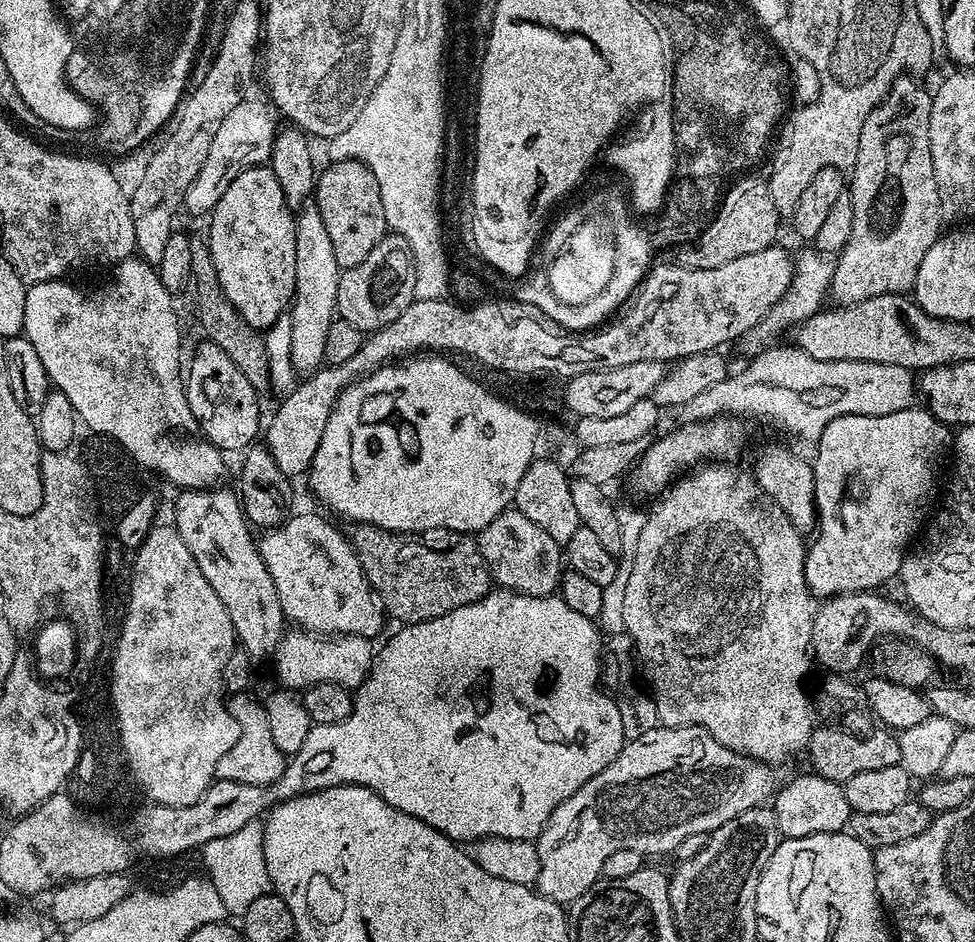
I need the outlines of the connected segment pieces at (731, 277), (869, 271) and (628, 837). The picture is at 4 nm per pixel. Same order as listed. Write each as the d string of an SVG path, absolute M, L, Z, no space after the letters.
M773 246L758 250L758 254L734 258L734 262L726 262L726 266L714 266L714 270L683 268L675 262L649 267L640 284L614 315L587 332L571 332L564 325L547 317L537 306L527 305L526 302L513 298L492 301L489 299L471 306L461 306L448 298L415 299L410 306L406 306L406 310L402 310L402 314L398 314L398 318L394 318L394 322L390 322L390 326L382 326L377 332L371 333L358 350L358 354L354 354L354 358L350 358L345 364L321 366L315 372L305 375L281 399L285 400L277 406L272 421L269 424L267 421L266 446L270 454L274 454L274 462L278 462L278 470L282 470L282 474L289 478L297 478L296 476L300 475L303 477L312 467L312 459L322 442L322 430L326 430L326 422L330 422L330 414L342 390L360 377L369 376L374 370L383 368L385 364L411 357L413 354L461 352L462 355L484 364L485 369L497 368L500 372L551 372L561 378L571 378L586 374L590 370L610 370L614 366L630 366L634 362L675 362L683 356L719 349L719 344L724 344L727 340L736 340L747 332L749 335L760 323L760 319L786 294L792 281L794 256L791 251L788 253L780 247Z
M912 74L898 77L892 83L892 89L885 94L884 101L870 110L866 122L862 122L856 163L850 169L854 222L850 225L850 238L846 246L835 257L830 289L831 299L836 299L833 301L837 305L857 304L887 292L911 293L916 287L918 266L922 258L926 258L926 250L930 250L942 234L938 182L934 182L934 158L930 158L932 92L916 80L919 79Z
M702 726L646 730L636 740L628 740L623 750L602 774L590 778L562 806L550 814L546 826L534 843L538 850L538 878L534 885L542 896L548 896L561 906L571 905L586 890L593 888L603 877L606 858L618 850L638 850L645 857L675 853L676 847L690 834L711 834L718 826L730 822L738 814L763 805L773 799L778 779L769 765L741 752L730 750L718 742Z

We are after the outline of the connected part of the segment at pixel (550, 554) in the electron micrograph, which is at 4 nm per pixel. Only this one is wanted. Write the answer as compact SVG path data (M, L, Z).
M509 506L505 512L498 514L490 526L486 526L476 536L476 545L480 547L482 558L488 563L488 571L491 572L493 581L501 589L521 592L527 596L550 596L560 587L562 575L562 548L546 534L539 526L534 526L526 514L522 514L515 506Z

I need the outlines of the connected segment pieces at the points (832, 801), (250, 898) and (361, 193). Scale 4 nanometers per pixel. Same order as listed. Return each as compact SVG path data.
M815 774L796 776L789 784L781 783L770 807L778 822L778 831L785 840L794 838L810 838L814 834L830 834L843 832L848 827L853 810L850 802L846 802L844 785L830 778L822 778Z
M253 822L242 826L242 830L234 830L234 834L226 834L226 838L214 838L206 842L202 855L205 868L203 871L207 879L212 881L214 890L218 890L218 898L222 898L225 913L232 915L233 912L236 918L243 917L245 910L257 898L269 895L263 823Z
M334 160L327 165L329 168L316 177L316 191L314 203L318 206L318 214L322 214L322 222L330 233L330 242L334 242L334 258L338 258L338 266L343 270L358 266L370 255L370 250L382 242L382 238L389 231L384 213L384 196L378 190L378 178L367 168L361 160Z

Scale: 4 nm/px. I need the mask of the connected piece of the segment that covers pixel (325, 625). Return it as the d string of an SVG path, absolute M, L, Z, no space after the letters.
M300 512L289 515L283 524L267 529L259 537L258 547L262 554L262 562L266 570L270 570L270 578L274 578L274 586L278 586L278 598L282 602L282 610L289 621L292 620L297 629L313 634L331 634L333 637L358 635L376 638L384 628L386 613L380 607L379 600L372 587L368 585L366 574L352 548L352 541L344 536L328 520L323 520L316 512Z

